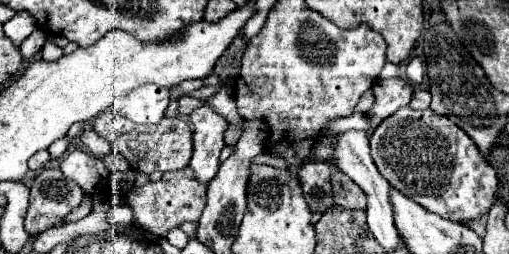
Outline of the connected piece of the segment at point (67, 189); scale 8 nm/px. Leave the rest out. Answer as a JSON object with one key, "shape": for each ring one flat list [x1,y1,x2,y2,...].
{"shape":[[44,168,30,190,30,206,24,220,28,234,40,234,48,228,64,224,72,208,80,206,84,190,70,178,62,176,60,168]]}

